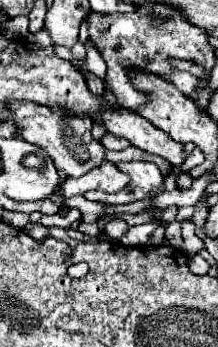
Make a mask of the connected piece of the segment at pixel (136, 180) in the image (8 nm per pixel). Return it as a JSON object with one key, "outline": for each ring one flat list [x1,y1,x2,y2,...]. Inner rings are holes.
{"outline":[[117,162,117,170,129,174,127,186,117,194,85,194,87,200,105,202,105,204,129,204,143,200,151,188,163,188,163,174,151,162]]}

